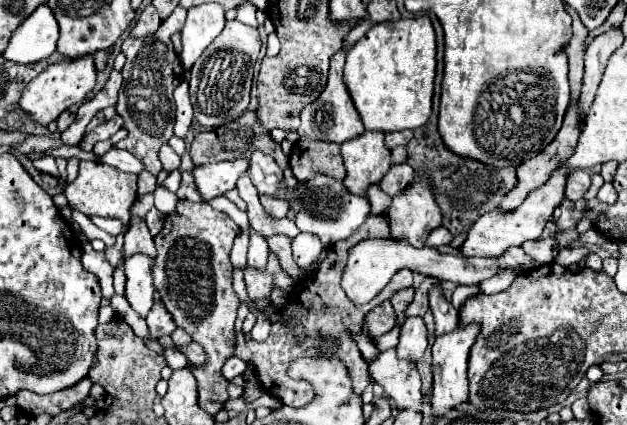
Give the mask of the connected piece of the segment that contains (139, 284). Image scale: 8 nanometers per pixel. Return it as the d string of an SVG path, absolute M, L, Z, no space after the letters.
M135 254L129 260L125 260L125 274L127 274L127 286L125 286L127 302L135 312L147 316L147 312L153 306L153 294L155 294L149 258L143 254Z

